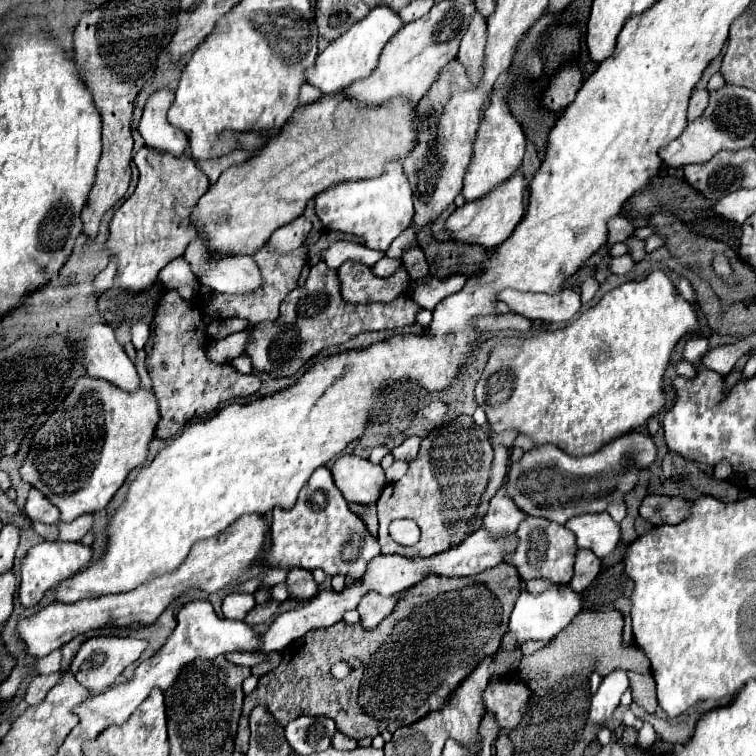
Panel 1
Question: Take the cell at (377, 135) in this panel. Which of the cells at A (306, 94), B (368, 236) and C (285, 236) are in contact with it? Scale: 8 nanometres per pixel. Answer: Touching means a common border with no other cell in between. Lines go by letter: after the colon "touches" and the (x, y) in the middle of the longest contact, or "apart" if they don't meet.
A: touches (311, 102)
B: touches (359, 178)
C: touches (283, 226)

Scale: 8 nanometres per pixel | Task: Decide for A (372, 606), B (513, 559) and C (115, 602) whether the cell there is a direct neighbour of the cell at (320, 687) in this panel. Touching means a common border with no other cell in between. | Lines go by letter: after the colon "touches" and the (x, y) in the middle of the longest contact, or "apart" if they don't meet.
A: touches (382, 619)
B: touches (514, 569)
C: apart

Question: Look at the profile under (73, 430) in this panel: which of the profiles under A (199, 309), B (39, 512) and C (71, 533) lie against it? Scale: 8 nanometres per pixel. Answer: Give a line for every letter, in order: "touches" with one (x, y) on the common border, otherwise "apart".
A: touches (159, 411)
B: touches (48, 500)
C: touches (75, 518)

